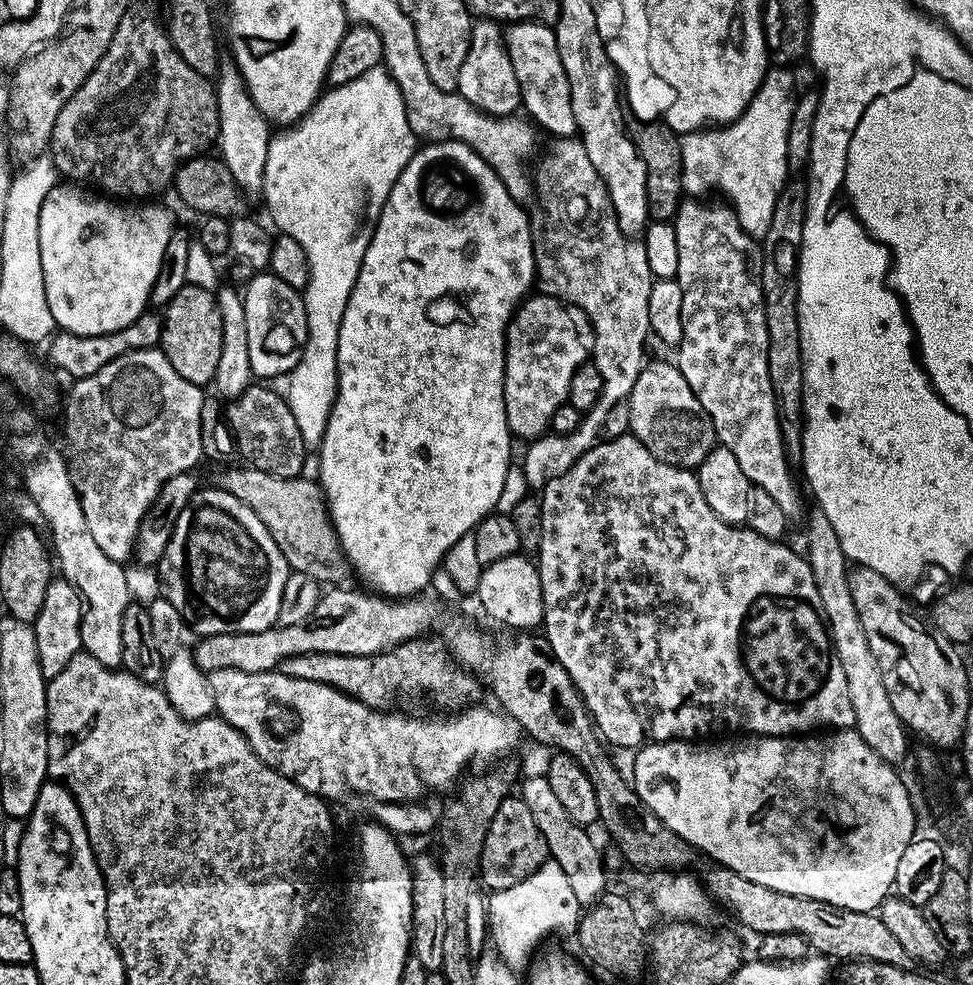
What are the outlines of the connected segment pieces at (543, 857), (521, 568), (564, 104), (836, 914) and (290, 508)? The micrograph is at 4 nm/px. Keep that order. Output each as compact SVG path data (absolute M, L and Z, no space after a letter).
M509 794L501 802L494 820L490 822L486 833L485 845L479 862L478 880L485 884L488 890L497 892L510 886L518 886L534 870L549 863L546 838L542 838L542 830L538 830L538 822L534 822L534 814L530 814L530 806L516 794Z
M517 554L508 558L501 558L498 562L490 562L479 569L480 577L476 580L476 596L484 607L484 612L492 620L505 624L516 630L536 630L544 623L544 603L542 602L542 582L540 570L535 559L524 554Z
M516 22L509 28L512 29L506 32L506 60L520 83L523 111L528 111L529 117L536 116L535 123L553 132L553 137L571 137L577 131L572 113L572 91L558 54L555 31L543 22Z
M708 862L702 875L702 883L717 905L729 908L750 931L760 936L766 934L802 934L809 949L833 961L841 962L873 960L876 963L889 963L902 968L913 967L910 955L902 950L898 938L886 930L879 915L858 910L846 910L818 898L806 898L798 894L782 894L770 890L770 886L758 886L750 878L742 878L725 864Z
M251 466L244 468L228 468L221 474L218 480L219 487L225 488L238 502L246 502L254 514L258 514L262 526L270 530L270 538L282 550L282 558L286 558L289 569L293 572L310 574L310 578L320 581L324 586L340 586L350 576L350 565L344 557L344 551L340 545L338 534L334 530L332 520L328 517L328 503L324 501L324 490L315 479L307 480L307 475L291 476L290 478L278 478L274 474L266 474L266 470L258 470Z

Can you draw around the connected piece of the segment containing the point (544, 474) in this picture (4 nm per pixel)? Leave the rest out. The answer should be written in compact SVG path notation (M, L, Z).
M647 331L640 332L636 336L636 341L628 340L623 344L622 341L616 340L611 344L604 336L596 336L590 340L590 356L602 370L602 394L598 402L588 412L583 413L580 418L580 425L572 432L567 432L561 436L555 434L545 434L529 443L524 452L524 472L522 479L529 489L536 488L542 490L554 478L566 474L586 450L590 450L599 444L602 437L602 422L606 422L606 414L617 402L627 400L628 396L634 390L634 382L638 382L638 374L644 369L646 355L644 356L644 343L650 340Z

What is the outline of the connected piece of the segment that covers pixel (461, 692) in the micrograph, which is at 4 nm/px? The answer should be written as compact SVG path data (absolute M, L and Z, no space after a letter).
M439 638L407 640L376 656L354 654L294 654L280 663L278 671L286 678L302 678L302 682L322 682L348 696L354 696L366 706L388 710L396 699L416 700L425 696L440 710L463 710L475 705L482 693L482 684L471 672L456 666L452 653Z

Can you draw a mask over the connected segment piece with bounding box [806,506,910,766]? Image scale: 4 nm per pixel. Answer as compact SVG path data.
M818 506L807 509L808 516L808 552L806 559L810 570L814 574L814 586L818 590L818 598L822 598L822 610L824 617L828 619L828 632L832 635L832 645L838 654L838 662L842 662L842 670L846 673L846 686L850 690L850 706L854 706L854 718L856 719L855 732L860 735L862 742L878 754L878 758L885 760L887 764L900 766L900 763L908 756L908 738L904 724L894 714L894 706L890 702L890 694L886 694L886 682L882 670L876 665L874 654L870 654L870 642L866 642L866 634L862 634L862 622L858 622L858 610L854 610L854 598L850 598L850 582L848 570L850 561L842 550L842 542L838 542L838 534L834 534L834 526L830 518Z

